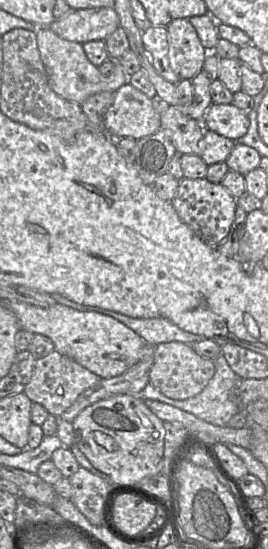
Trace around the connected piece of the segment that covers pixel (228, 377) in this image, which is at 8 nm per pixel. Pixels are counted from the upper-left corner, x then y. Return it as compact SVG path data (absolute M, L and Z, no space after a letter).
M220 353L213 361L215 365L215 373L213 377L210 379L206 387L194 397L186 400L170 399L163 395L151 383L147 383L141 391L140 397L167 403L183 411L189 412L210 424L226 426L229 419L239 411L237 404L237 385L238 380L241 378L232 371L222 353Z

